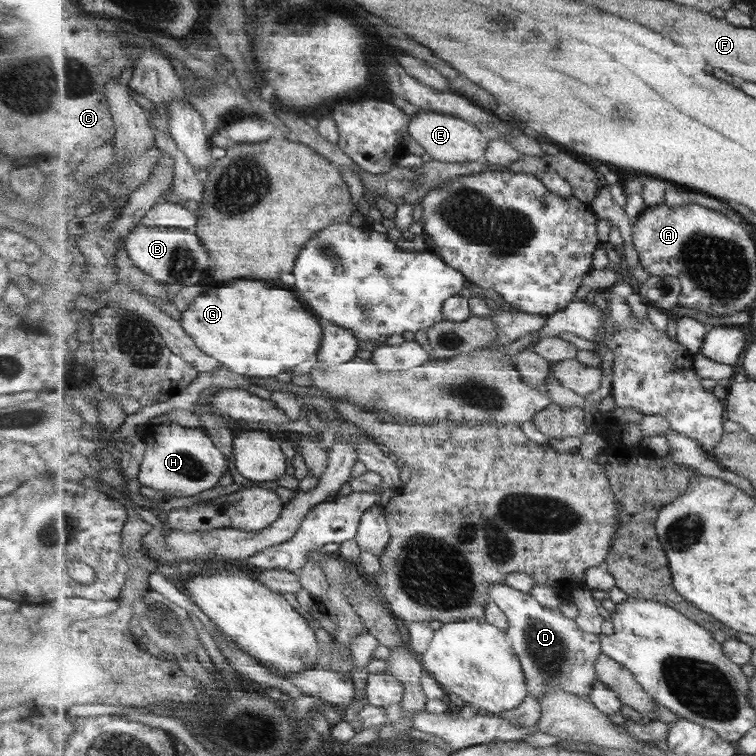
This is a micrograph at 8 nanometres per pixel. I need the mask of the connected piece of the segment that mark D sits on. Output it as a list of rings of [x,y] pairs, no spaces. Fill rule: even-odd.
[[[505,583],[495,584],[489,589],[489,596],[507,614],[510,628],[506,631],[512,641],[513,649],[520,657],[522,668],[528,681],[528,697],[537,698],[540,701],[550,688],[562,688],[579,697],[590,699],[590,692],[598,681],[596,663],[602,654],[600,636],[583,632],[579,624],[573,618],[567,618],[557,608],[545,608],[541,602],[537,602],[531,594],[520,592]]]

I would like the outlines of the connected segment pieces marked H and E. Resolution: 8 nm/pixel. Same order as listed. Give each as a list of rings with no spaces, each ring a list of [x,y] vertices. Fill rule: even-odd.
[[[163,423],[155,426],[153,434],[145,434],[146,443],[138,479],[145,489],[154,488],[172,496],[193,496],[217,486],[225,476],[230,463],[225,454],[217,448],[204,428],[187,428],[180,424]]]
[[[419,110],[409,123],[409,135],[429,156],[443,162],[482,162],[489,148],[488,138],[475,125],[439,112]]]

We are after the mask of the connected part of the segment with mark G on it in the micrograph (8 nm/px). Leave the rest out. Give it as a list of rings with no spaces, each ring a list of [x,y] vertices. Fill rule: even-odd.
[[[233,280],[225,286],[209,288],[205,294],[195,298],[189,310],[181,313],[180,321],[201,350],[217,358],[229,370],[246,377],[279,376],[311,356],[316,356],[320,364],[343,364],[351,362],[359,352],[359,339],[352,330],[330,320],[315,318],[291,290],[273,288],[263,280]]]

